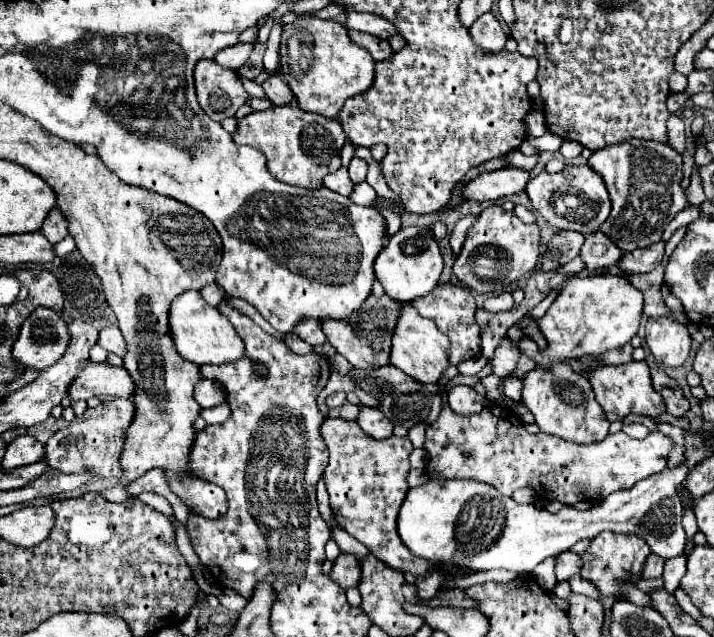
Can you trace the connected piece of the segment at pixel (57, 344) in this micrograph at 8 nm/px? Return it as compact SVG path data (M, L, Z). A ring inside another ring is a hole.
M38 307L22 323L20 335L12 347L12 355L24 369L46 369L66 353L68 345L70 345L70 331L68 331L68 323L64 321L64 315L50 307Z

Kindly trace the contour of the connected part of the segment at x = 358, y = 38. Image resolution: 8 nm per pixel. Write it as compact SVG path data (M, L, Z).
M348 29L348 35L356 45L366 47L366 51L372 55L374 61L384 61L392 55L392 49L390 49L388 41L384 41L384 39L378 39L374 35L366 35L366 33L358 33L358 31L350 31L350 29Z

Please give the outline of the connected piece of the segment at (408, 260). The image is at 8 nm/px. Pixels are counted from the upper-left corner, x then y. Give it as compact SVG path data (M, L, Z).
M402 227L398 233L394 233L388 241L388 245L380 251L374 269L376 277L382 283L384 291L396 299L396 301L412 301L418 297L428 295L440 281L444 259L438 243L432 239L432 235L426 235L428 231L422 227Z

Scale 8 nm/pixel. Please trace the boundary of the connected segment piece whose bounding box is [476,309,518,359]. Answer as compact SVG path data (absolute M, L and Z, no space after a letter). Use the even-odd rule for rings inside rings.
M484 309L476 311L476 323L480 325L480 351L486 359L492 359L492 353L506 331L516 323L512 309L506 313L488 313Z

